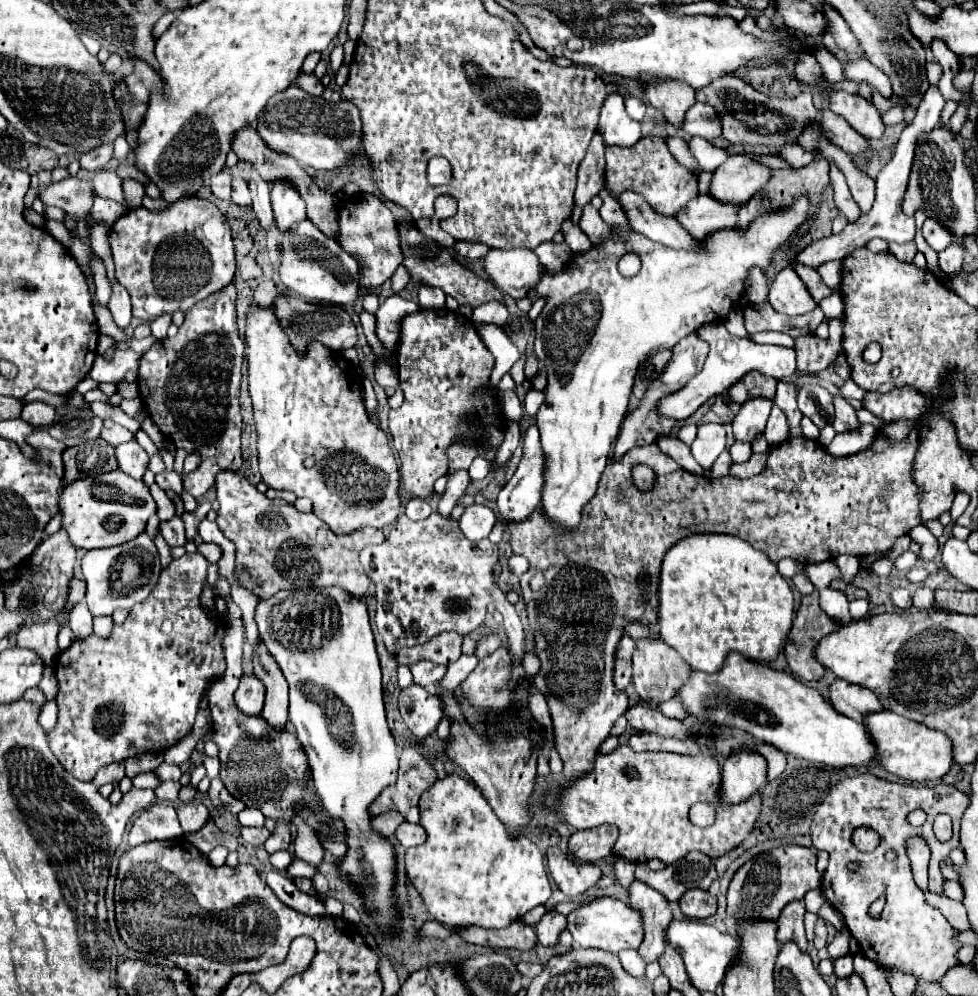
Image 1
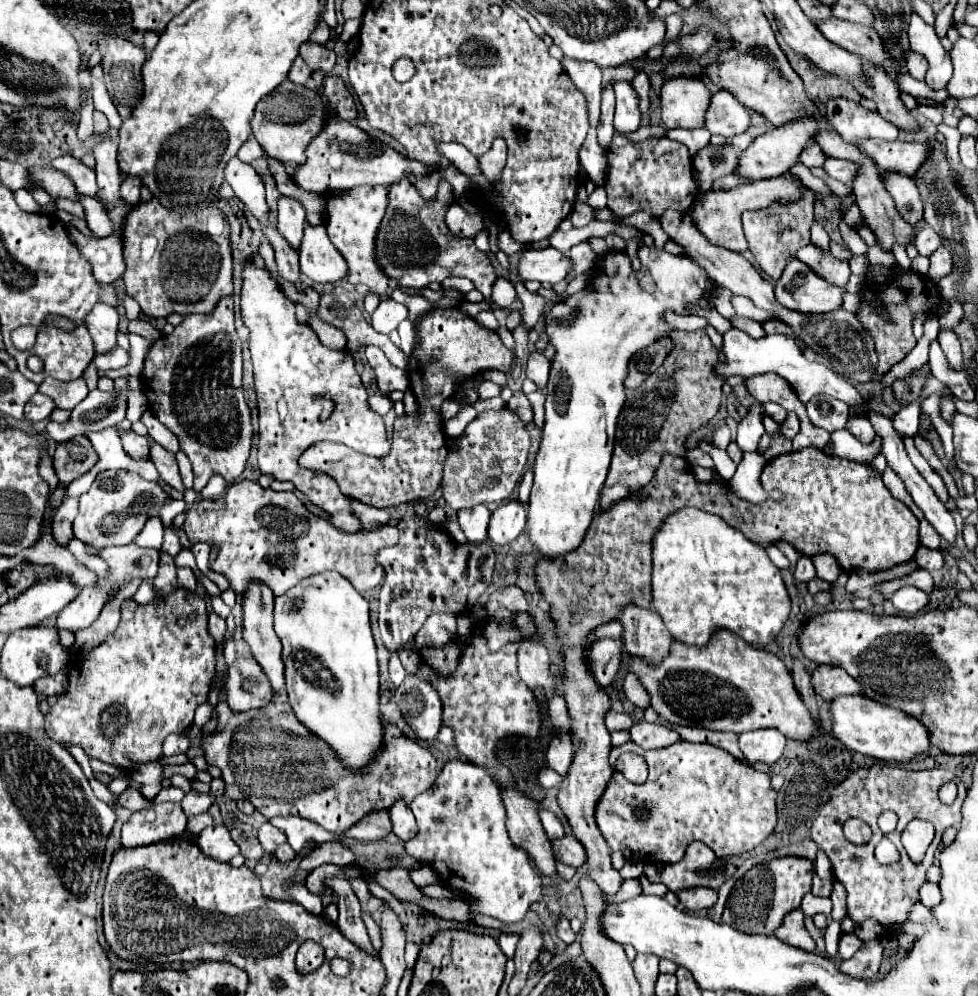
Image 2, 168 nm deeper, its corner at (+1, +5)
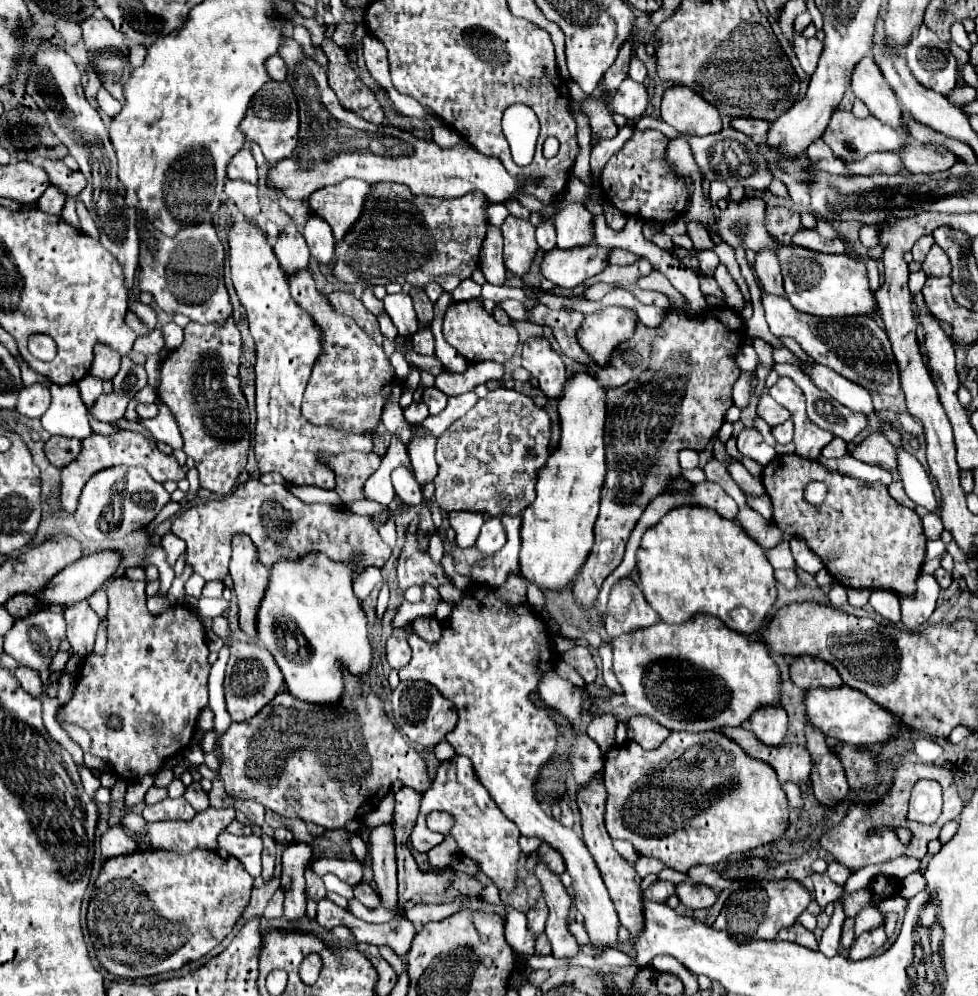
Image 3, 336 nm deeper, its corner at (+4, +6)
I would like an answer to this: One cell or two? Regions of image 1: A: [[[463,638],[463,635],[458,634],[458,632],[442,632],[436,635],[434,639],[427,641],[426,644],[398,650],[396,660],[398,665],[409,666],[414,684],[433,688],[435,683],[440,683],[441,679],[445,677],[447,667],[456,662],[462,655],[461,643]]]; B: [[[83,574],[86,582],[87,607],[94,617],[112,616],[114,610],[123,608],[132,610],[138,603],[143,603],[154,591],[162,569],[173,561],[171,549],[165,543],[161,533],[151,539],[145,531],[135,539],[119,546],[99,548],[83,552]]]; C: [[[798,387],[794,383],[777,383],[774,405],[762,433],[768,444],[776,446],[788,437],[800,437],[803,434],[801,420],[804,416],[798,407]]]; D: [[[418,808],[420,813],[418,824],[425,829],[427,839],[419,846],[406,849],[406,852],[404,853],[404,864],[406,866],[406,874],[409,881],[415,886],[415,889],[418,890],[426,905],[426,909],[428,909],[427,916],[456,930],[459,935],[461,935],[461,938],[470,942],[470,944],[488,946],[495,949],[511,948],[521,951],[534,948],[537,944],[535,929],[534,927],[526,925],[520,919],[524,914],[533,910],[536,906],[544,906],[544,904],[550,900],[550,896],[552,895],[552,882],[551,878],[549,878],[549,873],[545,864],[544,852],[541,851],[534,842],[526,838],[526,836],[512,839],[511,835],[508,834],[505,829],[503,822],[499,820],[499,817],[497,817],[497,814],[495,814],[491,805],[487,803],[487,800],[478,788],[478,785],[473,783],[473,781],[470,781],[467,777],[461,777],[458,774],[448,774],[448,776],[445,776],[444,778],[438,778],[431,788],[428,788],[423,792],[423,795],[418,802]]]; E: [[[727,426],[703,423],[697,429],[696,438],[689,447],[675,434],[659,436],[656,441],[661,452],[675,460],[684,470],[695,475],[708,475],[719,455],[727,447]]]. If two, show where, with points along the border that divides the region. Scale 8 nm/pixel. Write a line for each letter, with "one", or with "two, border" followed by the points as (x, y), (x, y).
A: two, border (409, 666), (420, 660), (429, 660), (446, 667)
B: two, border (154, 539), (153, 543), (162, 568)
C: two, border (774, 405), (784, 413), (789, 436)
D: two, border (520, 920), (511, 922), (504, 927), (493, 929), (473, 925), (457, 926), (454, 929)
E: two, border (690, 447), (691, 454), (702, 468), (704, 474)

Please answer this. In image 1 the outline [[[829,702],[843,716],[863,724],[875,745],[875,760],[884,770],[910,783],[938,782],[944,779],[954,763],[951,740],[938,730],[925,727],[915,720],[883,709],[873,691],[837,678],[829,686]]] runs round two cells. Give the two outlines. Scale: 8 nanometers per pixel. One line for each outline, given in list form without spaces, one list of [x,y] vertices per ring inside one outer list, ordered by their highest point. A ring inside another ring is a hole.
[[[837,678],[829,686],[829,702],[843,716],[863,723],[864,717],[873,712],[881,712],[883,705],[873,691]]]
[[[885,709],[867,715],[862,724],[875,745],[876,763],[890,774],[910,783],[927,783],[930,780],[938,782],[952,768],[952,744],[943,732]]]

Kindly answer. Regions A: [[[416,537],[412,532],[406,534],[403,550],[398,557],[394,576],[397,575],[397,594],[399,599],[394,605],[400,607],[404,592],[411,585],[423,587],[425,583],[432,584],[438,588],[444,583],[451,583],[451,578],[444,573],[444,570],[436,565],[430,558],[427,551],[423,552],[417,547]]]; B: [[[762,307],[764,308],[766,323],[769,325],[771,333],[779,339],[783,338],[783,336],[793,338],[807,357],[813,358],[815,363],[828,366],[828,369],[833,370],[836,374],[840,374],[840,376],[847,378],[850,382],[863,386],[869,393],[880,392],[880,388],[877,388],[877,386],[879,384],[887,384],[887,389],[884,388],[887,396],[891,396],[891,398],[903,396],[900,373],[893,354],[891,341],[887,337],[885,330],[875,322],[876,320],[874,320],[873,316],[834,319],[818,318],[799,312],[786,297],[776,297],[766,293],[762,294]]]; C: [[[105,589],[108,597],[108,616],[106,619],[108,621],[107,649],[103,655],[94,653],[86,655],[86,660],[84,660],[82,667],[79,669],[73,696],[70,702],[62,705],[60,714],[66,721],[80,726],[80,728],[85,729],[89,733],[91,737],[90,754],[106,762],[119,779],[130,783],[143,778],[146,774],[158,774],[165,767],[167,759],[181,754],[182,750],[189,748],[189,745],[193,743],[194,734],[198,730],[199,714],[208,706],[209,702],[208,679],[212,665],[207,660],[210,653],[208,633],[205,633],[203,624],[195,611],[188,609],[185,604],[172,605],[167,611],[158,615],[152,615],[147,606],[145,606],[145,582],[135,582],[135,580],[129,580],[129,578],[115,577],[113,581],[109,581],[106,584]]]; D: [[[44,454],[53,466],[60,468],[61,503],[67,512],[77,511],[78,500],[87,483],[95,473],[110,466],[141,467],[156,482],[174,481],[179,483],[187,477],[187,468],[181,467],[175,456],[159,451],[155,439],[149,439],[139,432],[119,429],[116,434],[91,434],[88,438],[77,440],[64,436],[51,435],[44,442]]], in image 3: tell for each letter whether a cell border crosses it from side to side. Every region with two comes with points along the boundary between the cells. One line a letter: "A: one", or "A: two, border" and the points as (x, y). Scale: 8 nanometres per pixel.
A: one
B: one
C: one
D: two, border (81, 441), (78, 454), (60, 469)

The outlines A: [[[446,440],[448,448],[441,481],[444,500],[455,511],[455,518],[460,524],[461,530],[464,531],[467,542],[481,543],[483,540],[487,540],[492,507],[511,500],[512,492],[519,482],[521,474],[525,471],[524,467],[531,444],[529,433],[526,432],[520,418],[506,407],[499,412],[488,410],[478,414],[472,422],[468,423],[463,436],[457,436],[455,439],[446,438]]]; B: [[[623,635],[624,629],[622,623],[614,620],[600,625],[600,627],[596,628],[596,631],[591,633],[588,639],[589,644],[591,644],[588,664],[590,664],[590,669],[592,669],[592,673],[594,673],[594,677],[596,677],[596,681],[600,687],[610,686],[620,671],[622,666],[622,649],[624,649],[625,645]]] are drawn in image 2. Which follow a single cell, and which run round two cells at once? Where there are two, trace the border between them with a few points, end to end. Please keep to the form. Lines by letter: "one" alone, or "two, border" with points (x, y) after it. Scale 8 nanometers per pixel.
A: two, border (491, 507), (479, 503), (474, 506), (462, 507), (455, 511)
B: two, border (622, 638), (602, 637), (591, 644)

